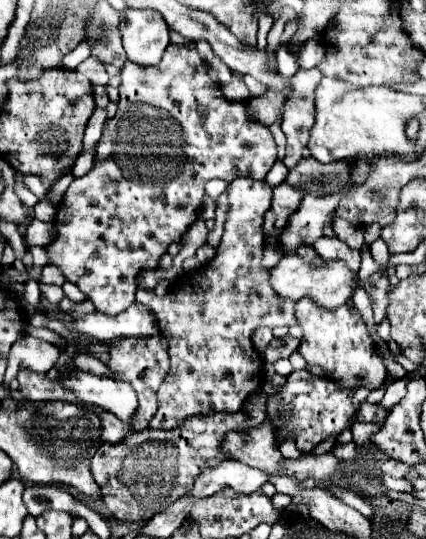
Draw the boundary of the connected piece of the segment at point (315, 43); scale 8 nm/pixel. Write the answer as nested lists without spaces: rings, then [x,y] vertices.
[[[310,39],[304,43],[300,51],[298,65],[300,69],[310,69],[310,67],[316,67],[322,59],[324,59],[324,45],[318,39]]]

